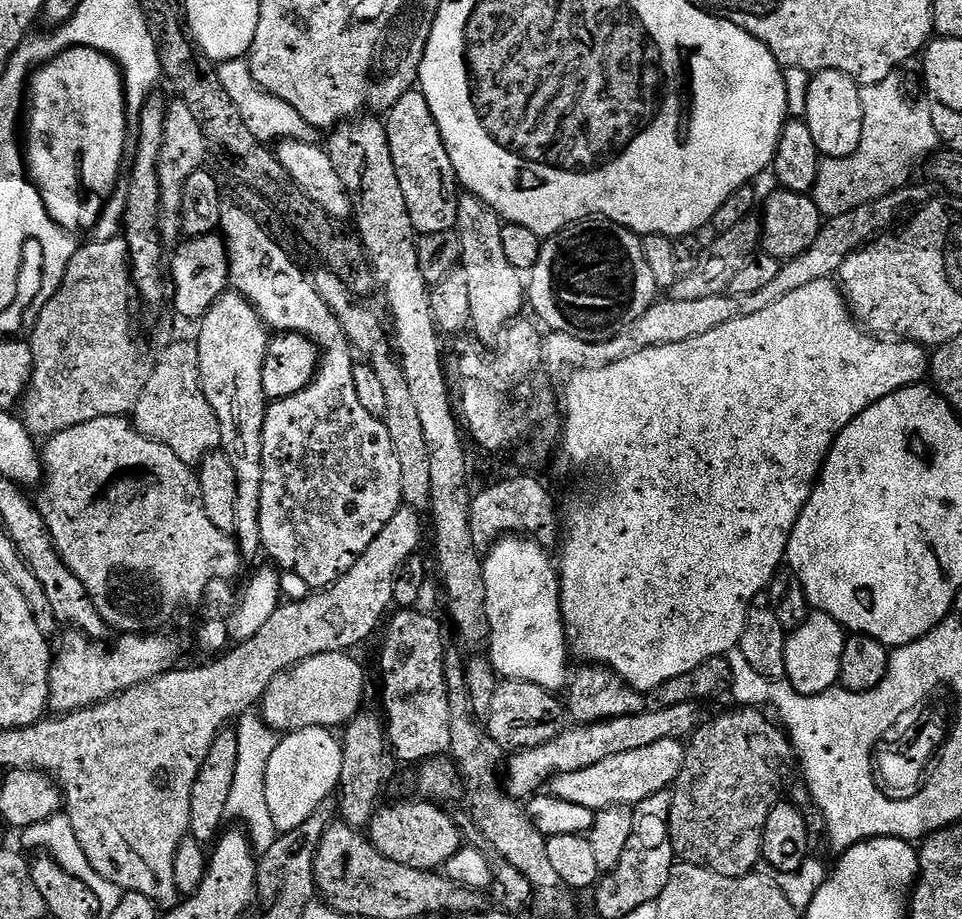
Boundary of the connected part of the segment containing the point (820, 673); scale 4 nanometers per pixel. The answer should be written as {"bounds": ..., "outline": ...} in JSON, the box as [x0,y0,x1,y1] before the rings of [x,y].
{"bounds":[786,610,846,696],"outline":[[[815,610],[809,611],[809,613],[809,616],[805,615],[801,619],[799,626],[787,633],[786,680],[787,683],[793,684],[802,694],[817,696],[837,687],[840,678],[840,667],[842,666],[842,650],[846,639],[846,629],[837,620],[830,618],[830,614]]]}

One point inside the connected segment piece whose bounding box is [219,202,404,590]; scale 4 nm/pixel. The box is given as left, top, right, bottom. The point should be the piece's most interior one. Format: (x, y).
(330, 477)

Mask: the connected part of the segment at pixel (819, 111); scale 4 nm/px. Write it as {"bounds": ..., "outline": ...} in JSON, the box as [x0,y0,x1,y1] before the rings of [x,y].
{"bounds":[804,70,862,160],"outline":[[[826,70],[813,75],[804,119],[814,137],[820,154],[825,159],[840,160],[858,150],[862,140],[861,85],[842,71]]]}

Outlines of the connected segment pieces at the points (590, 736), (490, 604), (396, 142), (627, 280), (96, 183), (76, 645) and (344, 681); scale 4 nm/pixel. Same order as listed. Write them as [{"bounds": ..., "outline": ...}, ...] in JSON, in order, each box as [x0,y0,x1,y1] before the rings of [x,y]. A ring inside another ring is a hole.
[{"bounds":[507,702,702,798],"outline":[[[692,702],[669,704],[653,707],[653,712],[641,710],[635,716],[619,716],[603,722],[580,722],[575,726],[565,727],[564,731],[558,734],[558,738],[547,740],[544,744],[528,746],[532,748],[525,747],[520,750],[525,750],[525,752],[507,757],[507,791],[517,798],[528,798],[539,793],[543,789],[540,788],[543,784],[545,787],[552,777],[558,776],[562,772],[586,770],[586,766],[594,766],[614,754],[626,754],[626,750],[638,750],[642,746],[652,746],[654,742],[683,741],[685,738],[691,737],[702,723],[702,717],[696,707],[697,705]]]},{"bounds":[483,534,570,690],"outline":[[[509,534],[491,545],[483,557],[490,637],[487,659],[497,677],[529,680],[549,690],[564,690],[570,684],[570,641],[560,613],[558,568],[553,557],[551,560],[544,552],[547,551],[535,539]]]},{"bounds":[386,90,462,234],"outline":[[[413,90],[402,94],[402,98],[398,98],[398,102],[394,102],[394,106],[386,113],[386,127],[390,154],[394,158],[394,170],[398,174],[398,186],[402,186],[402,198],[406,198],[406,210],[410,210],[410,222],[416,227],[417,233],[442,234],[453,231],[458,218],[458,202],[462,189],[450,162],[448,148],[438,130],[438,122],[434,122],[434,114],[430,114],[430,106],[423,92]]]},{"bounds":[526,218,658,342],"outline":[[[603,218],[568,224],[562,231],[547,237],[540,245],[538,262],[526,280],[526,300],[536,311],[535,319],[545,329],[574,334],[574,338],[586,342],[602,342],[618,334],[618,330],[642,318],[642,314],[646,314],[657,299],[658,289],[654,274],[646,262],[646,254],[642,254],[641,237],[631,228]]]},{"bounds":[26,48,130,234],"outline":[[[67,48],[32,73],[26,116],[27,112],[29,140],[28,144],[26,140],[26,167],[50,218],[69,234],[80,234],[83,228],[99,225],[108,201],[117,191],[116,183],[122,180],[120,167],[126,164],[124,139],[130,136],[130,116],[126,111],[120,65],[105,52],[93,48]]]},{"bounds":[48,630,181,714],"outline":[[[72,630],[55,653],[48,672],[48,706],[53,713],[67,714],[101,704],[147,680],[173,671],[181,663],[180,644],[168,634],[124,634],[113,648]]]},{"bounds":[262,652,368,734],"outline":[[[323,652],[279,672],[262,701],[262,715],[268,727],[287,734],[303,728],[336,730],[347,726],[365,707],[364,691],[368,688],[364,668],[352,656],[355,655],[348,652]]]}]

